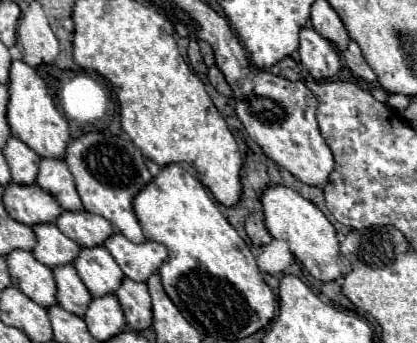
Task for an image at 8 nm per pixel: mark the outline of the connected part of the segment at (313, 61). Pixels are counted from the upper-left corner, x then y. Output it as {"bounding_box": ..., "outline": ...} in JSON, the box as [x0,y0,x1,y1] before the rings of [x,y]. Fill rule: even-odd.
{"bounding_box":[299,27,341,81],"outline":[[[311,27],[301,29],[299,55],[305,69],[317,81],[331,79],[341,71],[341,65],[339,65],[341,55],[337,53],[337,49]]]}

